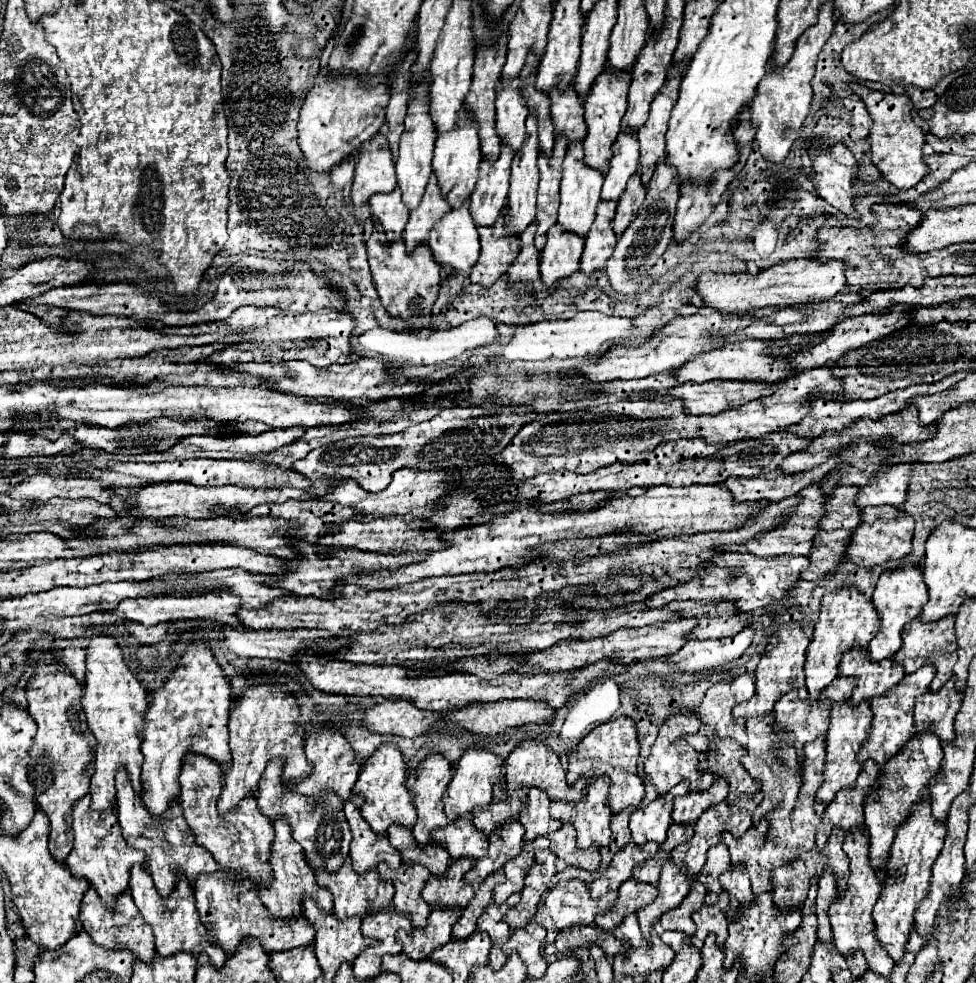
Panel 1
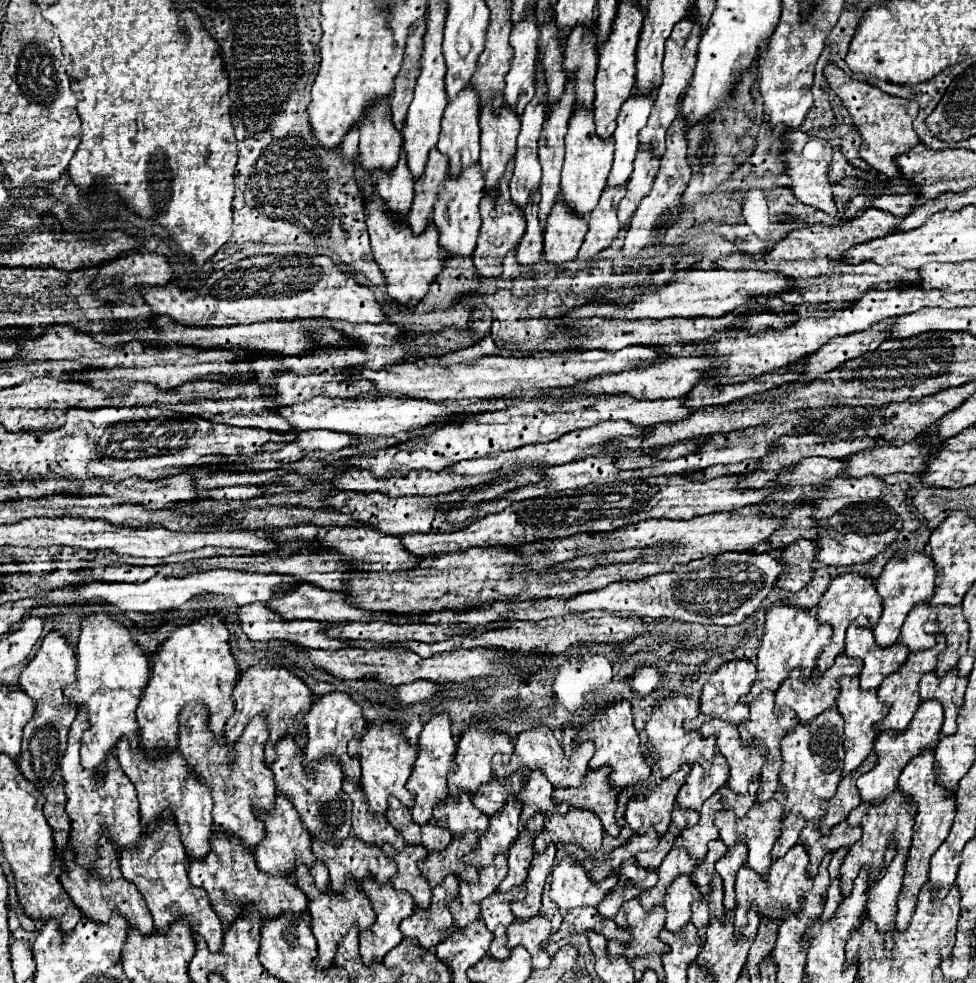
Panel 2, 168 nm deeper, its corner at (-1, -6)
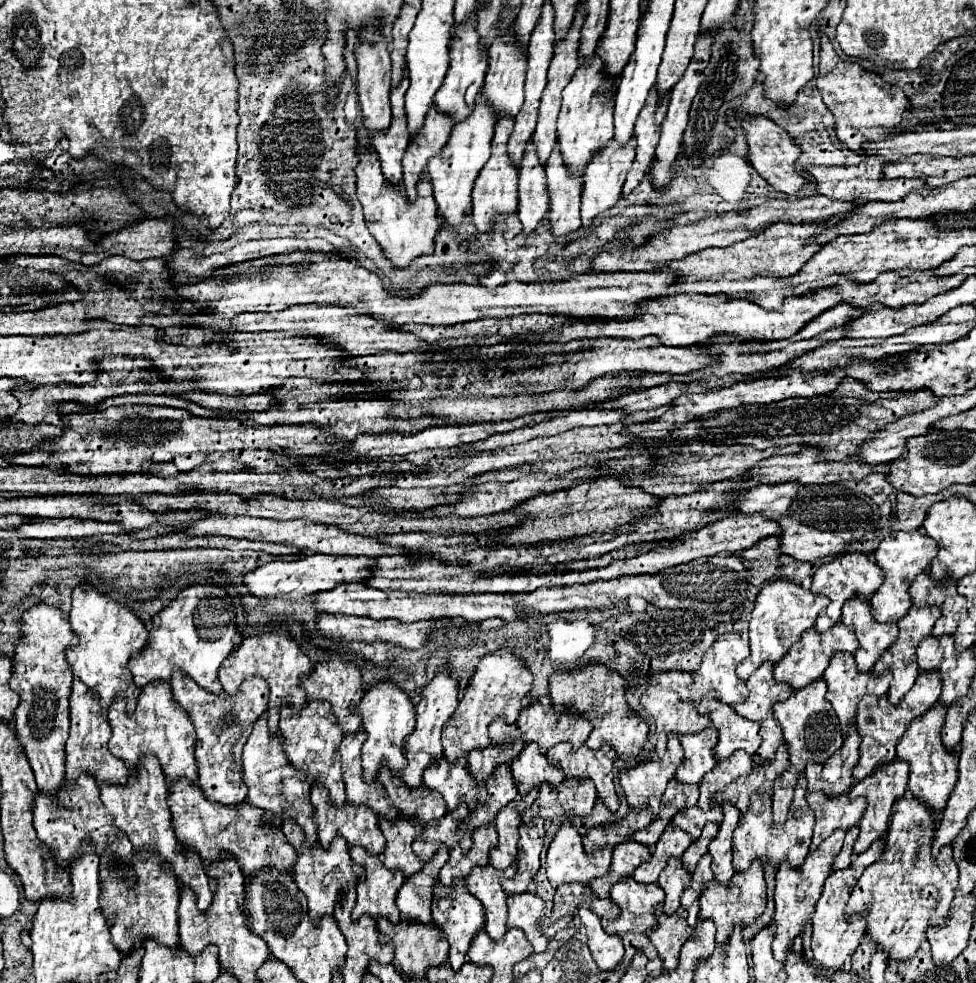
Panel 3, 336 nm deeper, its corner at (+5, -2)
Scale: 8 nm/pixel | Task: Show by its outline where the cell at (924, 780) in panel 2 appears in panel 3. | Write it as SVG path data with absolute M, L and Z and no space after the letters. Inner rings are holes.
M935 703L925 715L913 719L905 735L901 737L901 743L897 743L897 759L905 759L909 763L909 791L913 793L913 797L925 801L933 809L937 821L957 783L957 759L959 759L957 751L949 755L949 751L945 751L945 745L941 743L941 727L945 721L945 713L947 707Z

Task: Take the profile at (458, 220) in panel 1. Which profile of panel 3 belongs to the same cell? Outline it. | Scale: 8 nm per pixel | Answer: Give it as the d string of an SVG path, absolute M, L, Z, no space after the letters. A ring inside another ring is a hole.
M481 93L477 95L475 109L471 111L469 119L463 119L461 123L455 123L445 147L441 149L441 155L435 155L429 159L429 175L433 183L433 195L439 207L439 215L449 225L463 223L469 207L471 207L471 191L473 183L481 171L481 167L489 161L491 155L491 139L493 139L493 111L489 111L489 103L481 99Z

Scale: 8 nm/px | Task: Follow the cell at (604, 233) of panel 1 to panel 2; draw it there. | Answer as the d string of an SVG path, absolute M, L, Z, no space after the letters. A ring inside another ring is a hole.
M625 185L605 187L599 205L589 217L589 231L577 255L581 261L591 261L593 257L597 257L603 249L611 247L611 243L619 235L621 225L617 221L617 205L623 197L625 197Z

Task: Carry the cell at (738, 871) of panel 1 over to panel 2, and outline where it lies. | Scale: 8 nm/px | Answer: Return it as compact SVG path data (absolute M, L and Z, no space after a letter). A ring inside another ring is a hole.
M743 843L733 845L727 855L723 859L717 861L717 873L723 879L723 887L725 887L725 909L731 911L735 907L735 879L737 879L737 871L747 863L747 847Z

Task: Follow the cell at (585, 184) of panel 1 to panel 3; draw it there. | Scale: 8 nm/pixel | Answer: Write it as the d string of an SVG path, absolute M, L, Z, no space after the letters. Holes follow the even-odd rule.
M597 53L593 55L593 63L581 63L569 81L569 85L563 89L563 105L557 121L557 135L559 135L559 147L563 153L563 159L573 175L585 173L587 161L591 155L603 147L607 141L613 139L613 99L617 93L617 87L605 79L603 69L605 63L597 59Z

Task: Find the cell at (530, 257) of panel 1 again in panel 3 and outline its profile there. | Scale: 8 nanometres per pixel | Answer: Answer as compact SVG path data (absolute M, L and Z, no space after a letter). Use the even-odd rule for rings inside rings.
M533 141L525 149L519 167L519 219L523 223L523 233L531 235L537 223L549 211L549 195L545 191L545 167L533 151Z

